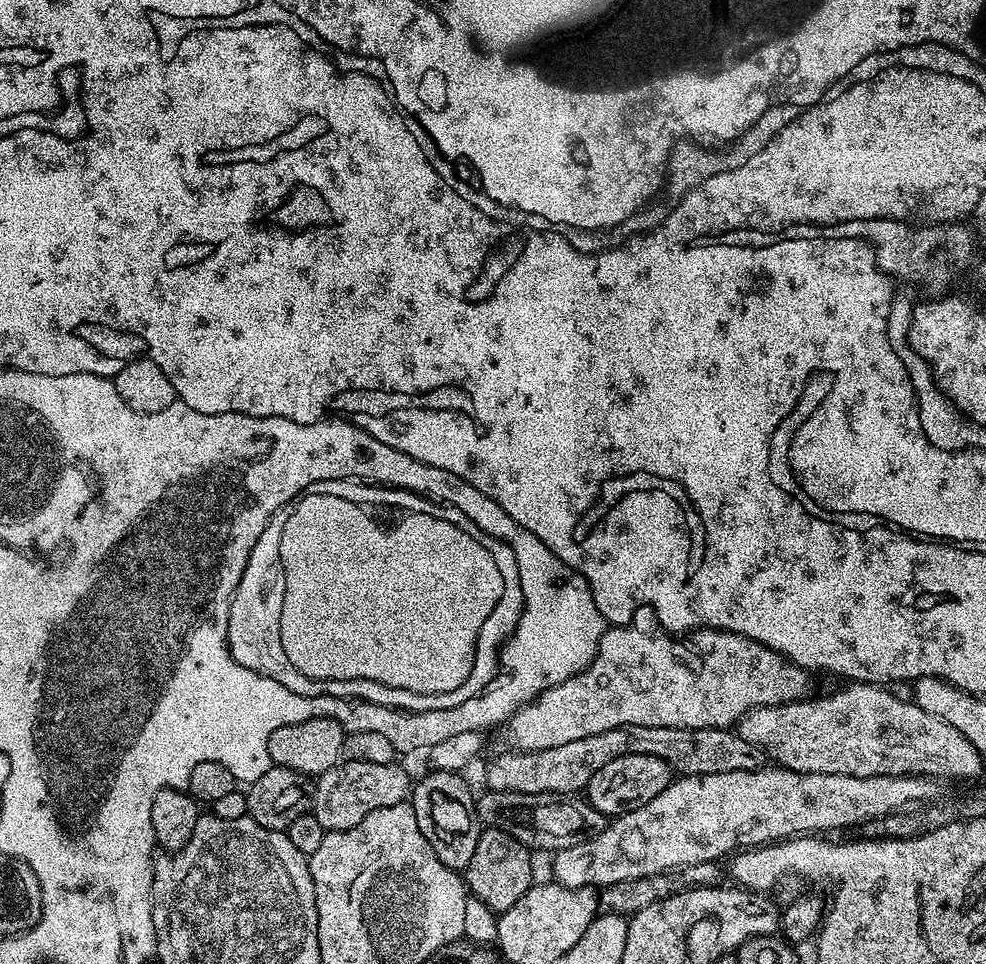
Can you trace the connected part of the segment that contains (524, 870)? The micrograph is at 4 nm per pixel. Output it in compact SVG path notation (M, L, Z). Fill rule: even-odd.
M485 827L478 838L478 846L474 846L474 858L470 858L468 867L463 869L465 885L473 897L480 899L495 914L510 910L522 894L531 888L534 883L532 877L532 856L533 853L522 842L518 842L510 834L506 834L497 828Z

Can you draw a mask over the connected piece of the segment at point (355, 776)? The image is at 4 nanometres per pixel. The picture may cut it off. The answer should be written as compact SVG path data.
M344 760L337 762L333 768L324 771L315 781L316 793L310 796L310 811L322 822L325 832L341 832L350 830L350 826L358 826L366 814L378 810L382 806L394 806L405 803L414 787L408 781L408 772L399 768L399 763L383 764L382 762L354 762Z

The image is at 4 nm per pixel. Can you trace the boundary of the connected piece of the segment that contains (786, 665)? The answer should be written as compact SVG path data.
M608 626L605 627L602 638L598 642L596 656L576 675L571 676L566 682L558 686L548 688L539 696L531 699L526 704L520 705L506 721L508 728L508 740L513 749L522 752L541 752L550 750L550 746L563 746L565 742L575 742L577 738L586 738L590 734L603 734L605 730L614 730L618 726L674 726L675 728L732 728L739 725L746 713L762 706L778 706L789 704L795 700L803 700L809 695L809 673L800 668L794 662L790 662L782 653L775 652L759 644L757 640L751 640L745 636L739 636L733 632L723 632L717 628L698 628L695 632L689 632L683 638L677 638L663 630L656 632L643 632L637 626Z

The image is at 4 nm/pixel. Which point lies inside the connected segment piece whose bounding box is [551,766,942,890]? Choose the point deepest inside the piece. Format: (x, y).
(699, 819)

